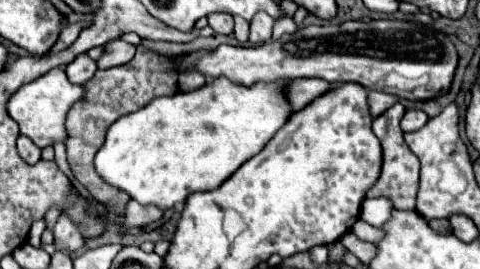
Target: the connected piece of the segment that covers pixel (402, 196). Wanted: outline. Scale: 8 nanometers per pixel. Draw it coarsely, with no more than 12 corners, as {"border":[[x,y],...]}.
{"border":[[395,103],[373,121],[383,167],[367,197],[387,197],[411,211],[419,159],[399,127],[405,107]]}

